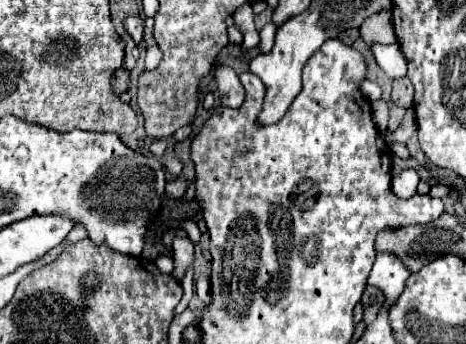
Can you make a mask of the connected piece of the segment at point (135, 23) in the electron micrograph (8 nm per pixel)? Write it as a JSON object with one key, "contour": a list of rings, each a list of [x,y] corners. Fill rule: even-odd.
{"contour":[[[129,16],[125,20],[125,26],[127,26],[127,32],[133,36],[135,42],[141,40],[141,18],[139,16]]]}

